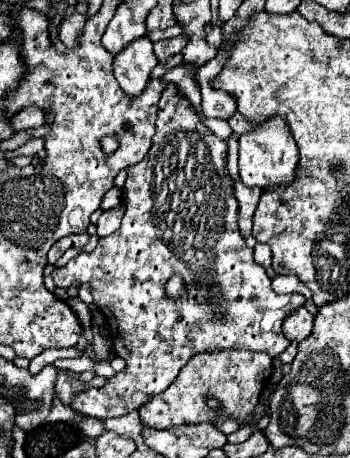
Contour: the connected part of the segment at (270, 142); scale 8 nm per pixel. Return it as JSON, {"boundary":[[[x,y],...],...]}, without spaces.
{"boundary":[[[270,118],[250,134],[240,136],[240,178],[246,186],[258,186],[262,190],[270,186],[288,186],[288,182],[296,178],[296,168],[298,146],[282,118]]]}

